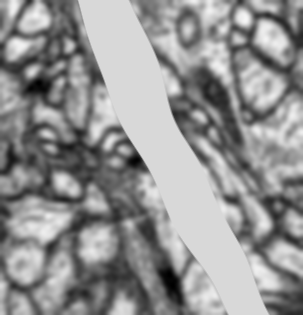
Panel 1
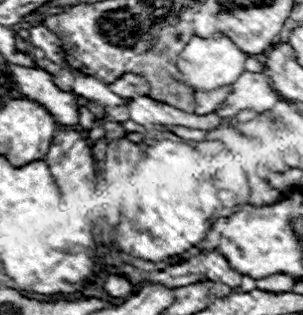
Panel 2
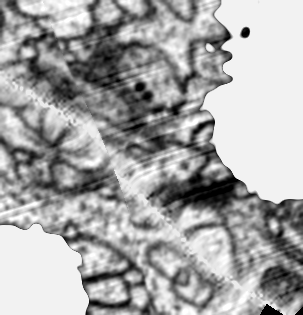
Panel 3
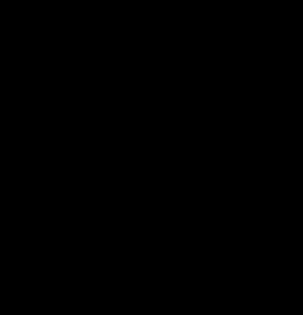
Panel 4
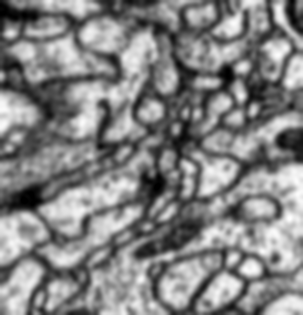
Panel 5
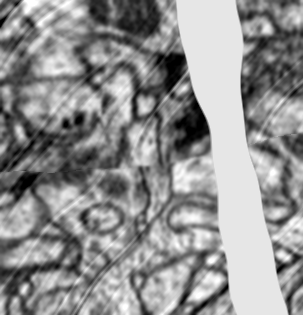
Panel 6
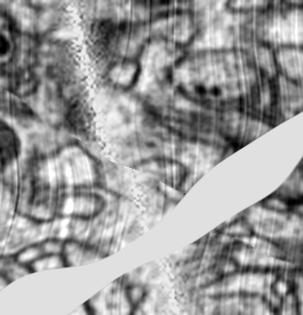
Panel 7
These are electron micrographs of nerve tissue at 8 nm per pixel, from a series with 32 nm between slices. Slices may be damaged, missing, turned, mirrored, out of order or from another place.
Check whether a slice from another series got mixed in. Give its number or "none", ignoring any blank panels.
2

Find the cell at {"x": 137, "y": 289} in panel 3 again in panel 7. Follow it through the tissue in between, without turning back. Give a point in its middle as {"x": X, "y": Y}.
{"x": 31, "y": 254}

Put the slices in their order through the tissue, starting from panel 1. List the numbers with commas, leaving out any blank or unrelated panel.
1, 5, 3, 7, 6

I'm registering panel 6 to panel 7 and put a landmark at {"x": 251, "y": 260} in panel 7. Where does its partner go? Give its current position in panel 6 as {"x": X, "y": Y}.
{"x": 50, "y": 256}

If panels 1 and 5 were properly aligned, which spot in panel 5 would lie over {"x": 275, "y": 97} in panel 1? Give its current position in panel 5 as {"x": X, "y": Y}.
{"x": 166, "y": 297}

